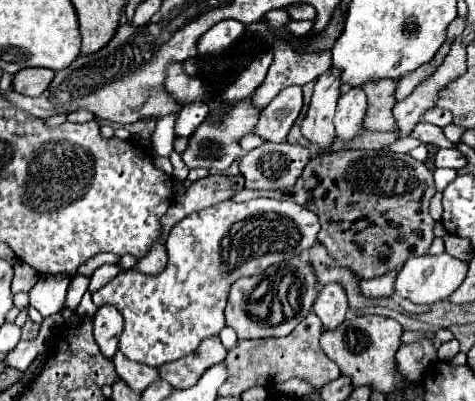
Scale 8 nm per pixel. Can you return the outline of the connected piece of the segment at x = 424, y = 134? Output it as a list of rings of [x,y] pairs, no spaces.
[[[419,123],[413,133],[411,133],[415,139],[419,139],[421,143],[425,145],[435,145],[435,147],[454,147],[454,143],[449,143],[443,135],[443,129],[439,129],[437,125],[431,125],[431,123]]]

